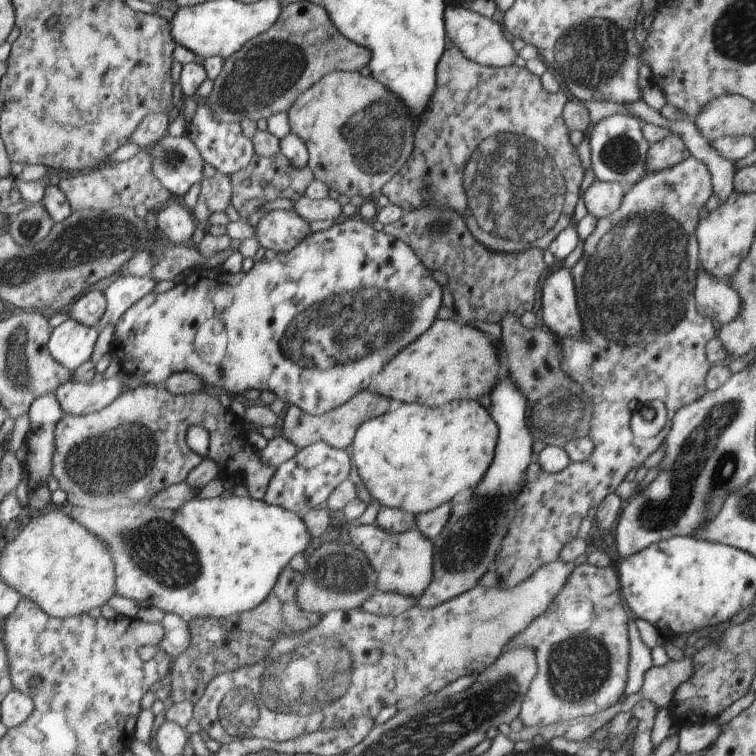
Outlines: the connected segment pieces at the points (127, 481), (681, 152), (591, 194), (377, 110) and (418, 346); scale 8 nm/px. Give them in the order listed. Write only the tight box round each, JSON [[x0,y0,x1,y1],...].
[[53,384,276,507],[645,133,690,176],[582,178,626,219],[287,71,415,201],[372,320,498,406]]

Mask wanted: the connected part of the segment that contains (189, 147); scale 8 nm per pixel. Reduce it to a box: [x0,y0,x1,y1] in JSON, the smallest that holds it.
[148,134,204,196]

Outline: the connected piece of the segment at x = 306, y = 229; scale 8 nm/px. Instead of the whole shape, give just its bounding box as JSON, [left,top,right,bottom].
[256,210,310,252]

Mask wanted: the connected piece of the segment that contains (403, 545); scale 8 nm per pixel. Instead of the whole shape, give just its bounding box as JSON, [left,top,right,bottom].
[349,523,434,598]

